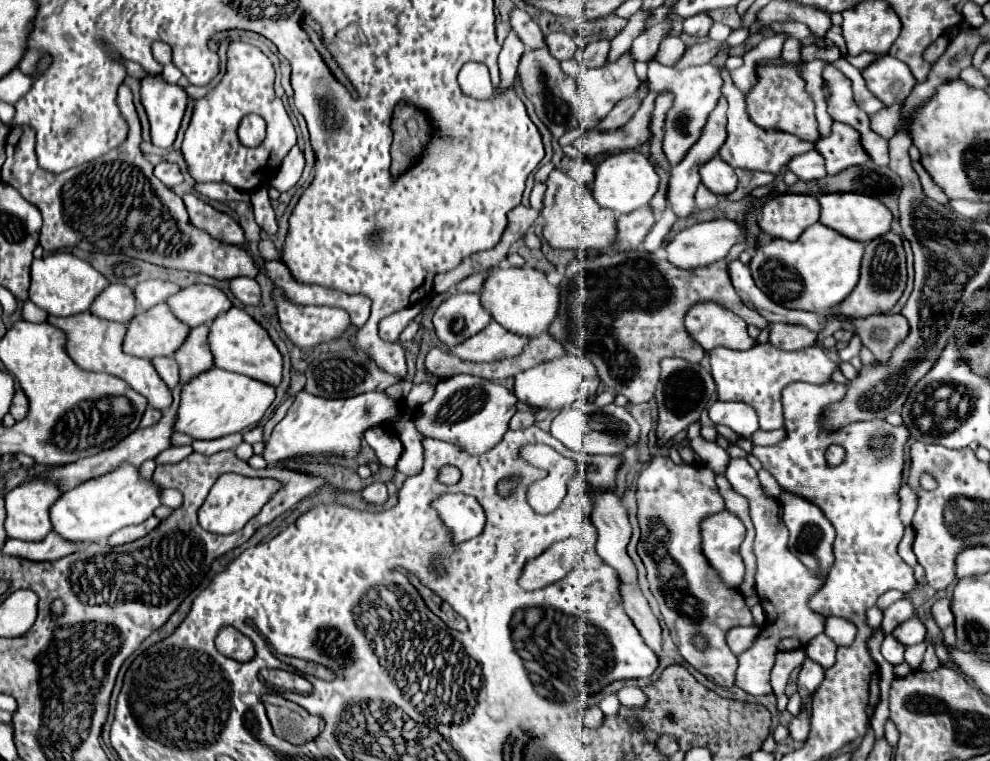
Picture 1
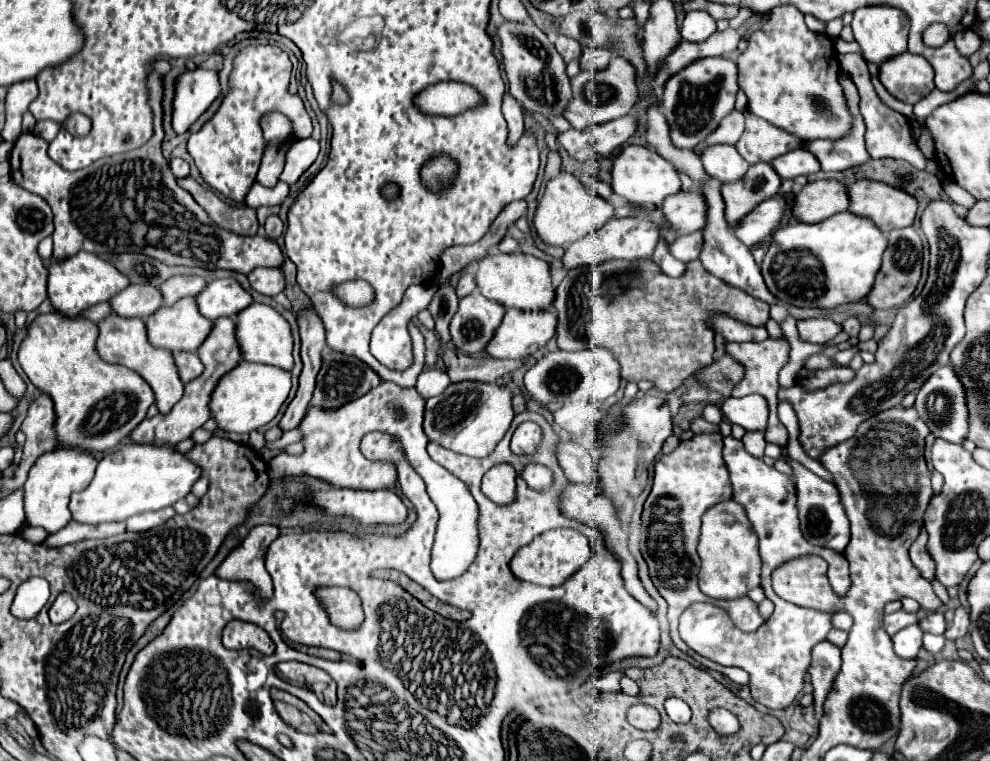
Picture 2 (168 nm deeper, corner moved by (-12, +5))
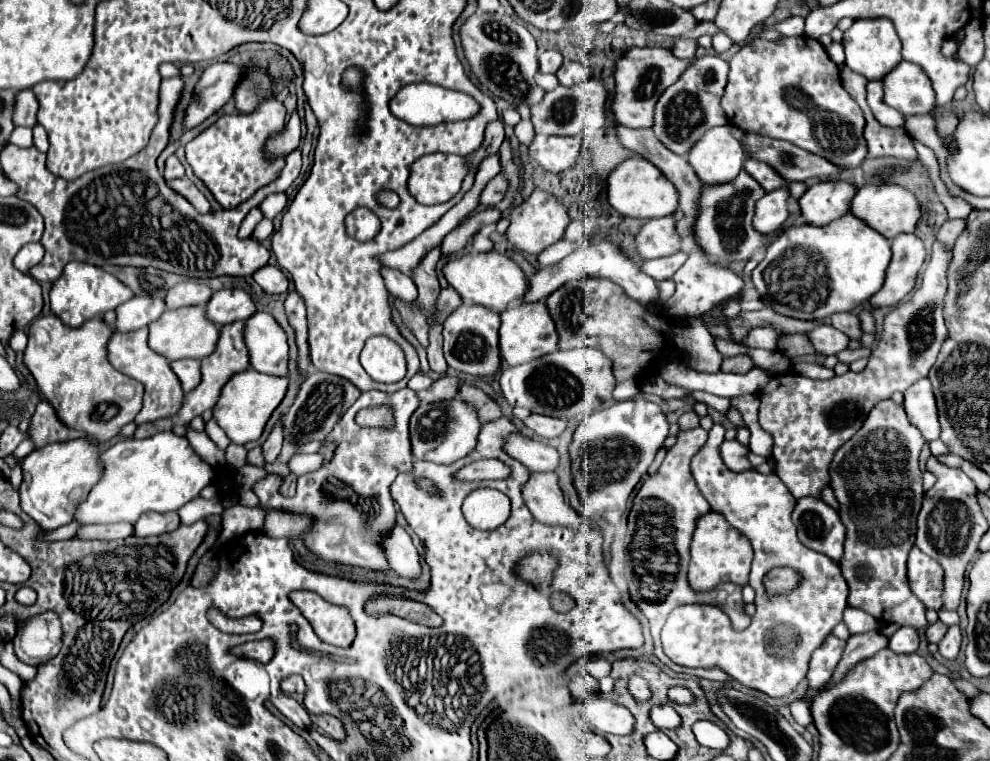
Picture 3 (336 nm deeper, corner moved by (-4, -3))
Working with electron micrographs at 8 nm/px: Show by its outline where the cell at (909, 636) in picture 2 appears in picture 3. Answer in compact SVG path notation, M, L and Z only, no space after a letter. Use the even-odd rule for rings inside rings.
M900 627L892 637L890 637L890 643L888 647L894 651L894 653L900 653L900 655L910 655L918 649L918 643L920 643L920 637L918 637L918 631L912 629L912 627Z

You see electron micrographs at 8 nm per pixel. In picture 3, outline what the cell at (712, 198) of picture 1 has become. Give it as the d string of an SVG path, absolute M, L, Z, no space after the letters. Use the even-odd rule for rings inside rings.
M634 47L626 51L614 71L616 79L616 97L612 103L612 111L616 121L624 127L632 129L650 129L656 99L662 95L666 87L676 83L676 79L690 67L692 59L676 59L670 49L664 47Z

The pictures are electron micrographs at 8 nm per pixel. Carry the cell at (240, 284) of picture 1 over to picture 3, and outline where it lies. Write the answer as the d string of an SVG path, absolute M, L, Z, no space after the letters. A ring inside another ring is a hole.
M266 265L264 269L258 269L252 277L266 293L272 293L272 295L286 293L286 289L288 289L288 279L278 267Z

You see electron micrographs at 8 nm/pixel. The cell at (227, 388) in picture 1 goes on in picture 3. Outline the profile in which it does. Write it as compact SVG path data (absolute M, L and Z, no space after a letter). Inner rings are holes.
M248 369L244 373L236 373L222 387L220 399L218 399L216 407L212 409L214 419L224 429L224 433L228 435L228 439L232 443L244 445L248 441L256 441L262 435L268 417L278 407L278 403L282 401L284 393L286 393L286 387L288 387L288 379L286 377L264 375L264 373L258 373L254 369Z

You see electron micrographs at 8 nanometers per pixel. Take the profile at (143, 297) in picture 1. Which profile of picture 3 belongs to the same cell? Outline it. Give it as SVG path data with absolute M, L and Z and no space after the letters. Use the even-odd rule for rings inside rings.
M182 281L176 287L168 289L164 301L166 301L166 309L178 309L186 305L206 305L210 297L212 297L210 287L200 285L196 281Z

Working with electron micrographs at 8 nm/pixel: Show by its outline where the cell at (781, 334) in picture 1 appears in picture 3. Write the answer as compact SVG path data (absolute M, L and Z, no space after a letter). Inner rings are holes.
M820 325L812 331L808 331L806 337L818 355L836 355L842 349L846 349L846 345L850 341L844 333L840 333L838 329L830 327L830 325Z

